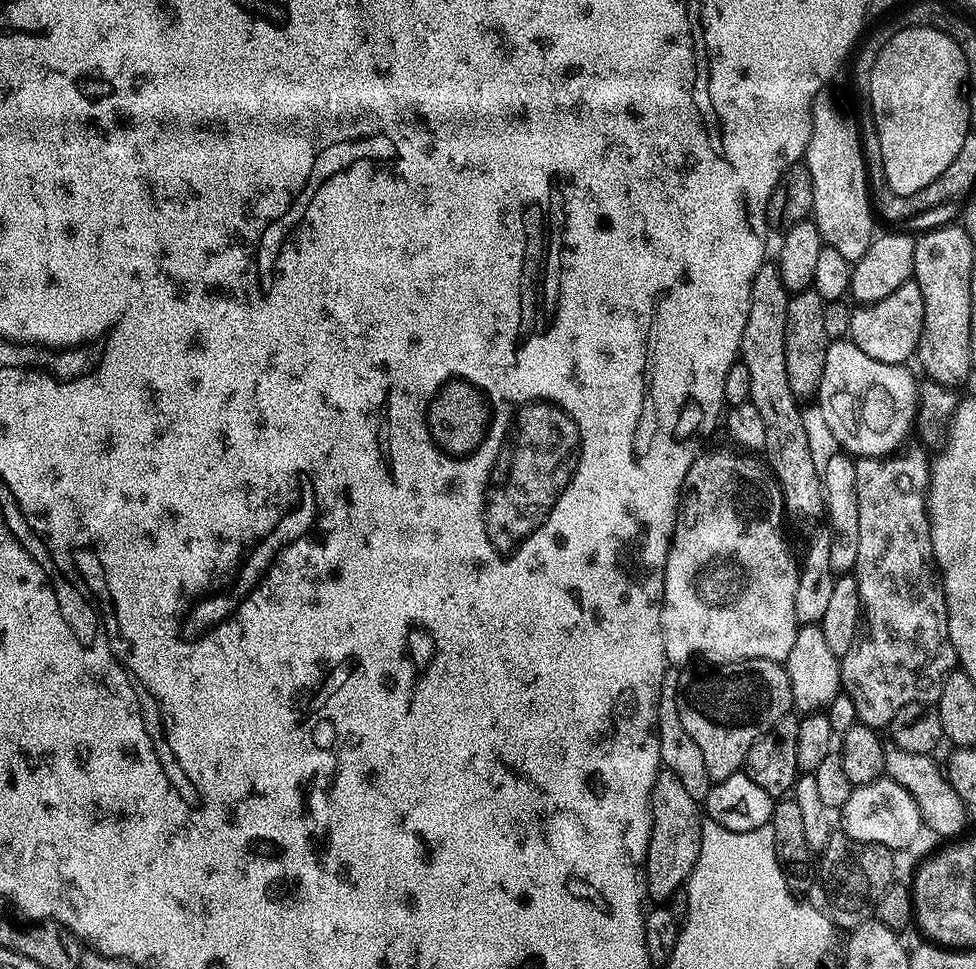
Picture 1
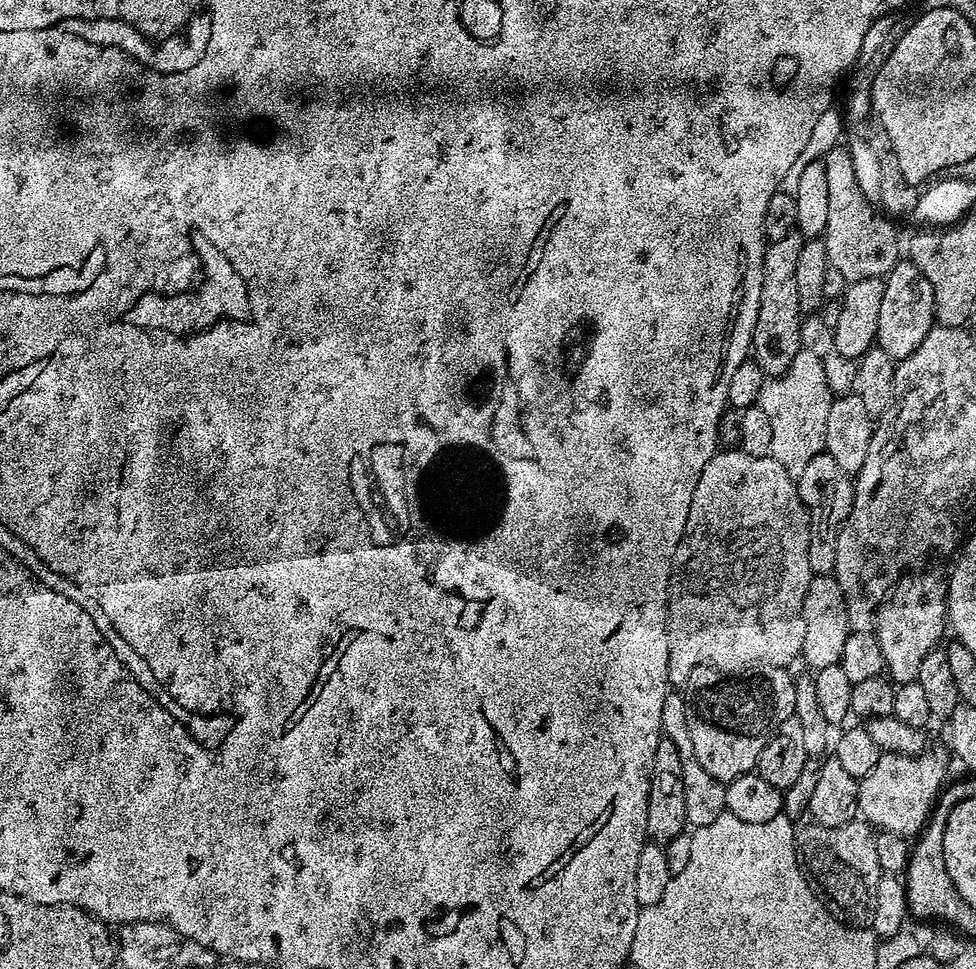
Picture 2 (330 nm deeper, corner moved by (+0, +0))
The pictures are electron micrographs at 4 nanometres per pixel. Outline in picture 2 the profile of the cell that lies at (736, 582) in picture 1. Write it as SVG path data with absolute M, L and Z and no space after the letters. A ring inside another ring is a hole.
M739 450L717 451L706 462L698 486L694 486L694 498L690 498L690 514L686 518L684 537L672 554L672 569L668 575L668 683L672 686L684 684L695 668L717 668L720 672L744 674L749 670L787 669L792 659L797 659L802 650L802 638L806 638L806 624L802 622L802 602L806 602L806 590L814 573L810 570L808 557L808 511L805 510L796 489L796 480L771 456L751 456Z

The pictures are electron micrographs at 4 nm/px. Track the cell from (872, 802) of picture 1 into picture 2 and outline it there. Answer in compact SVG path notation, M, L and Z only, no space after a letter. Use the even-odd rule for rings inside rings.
M932 751L919 756L881 755L878 766L874 766L874 770L860 781L859 815L873 829L897 838L912 838L927 824L945 783L944 760Z

